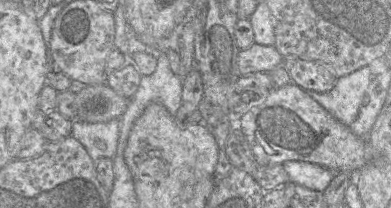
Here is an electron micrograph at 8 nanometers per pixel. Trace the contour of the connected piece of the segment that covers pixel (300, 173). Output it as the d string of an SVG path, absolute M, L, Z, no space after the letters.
M289 160L282 165L290 182L320 192L328 187L336 173L324 166L304 161Z

